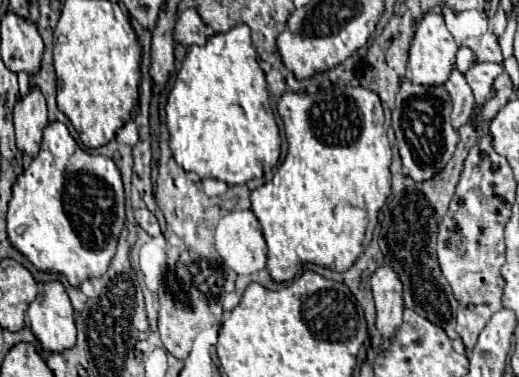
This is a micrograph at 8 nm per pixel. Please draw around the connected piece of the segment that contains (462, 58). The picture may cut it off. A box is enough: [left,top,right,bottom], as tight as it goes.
[455,46,475,72]

